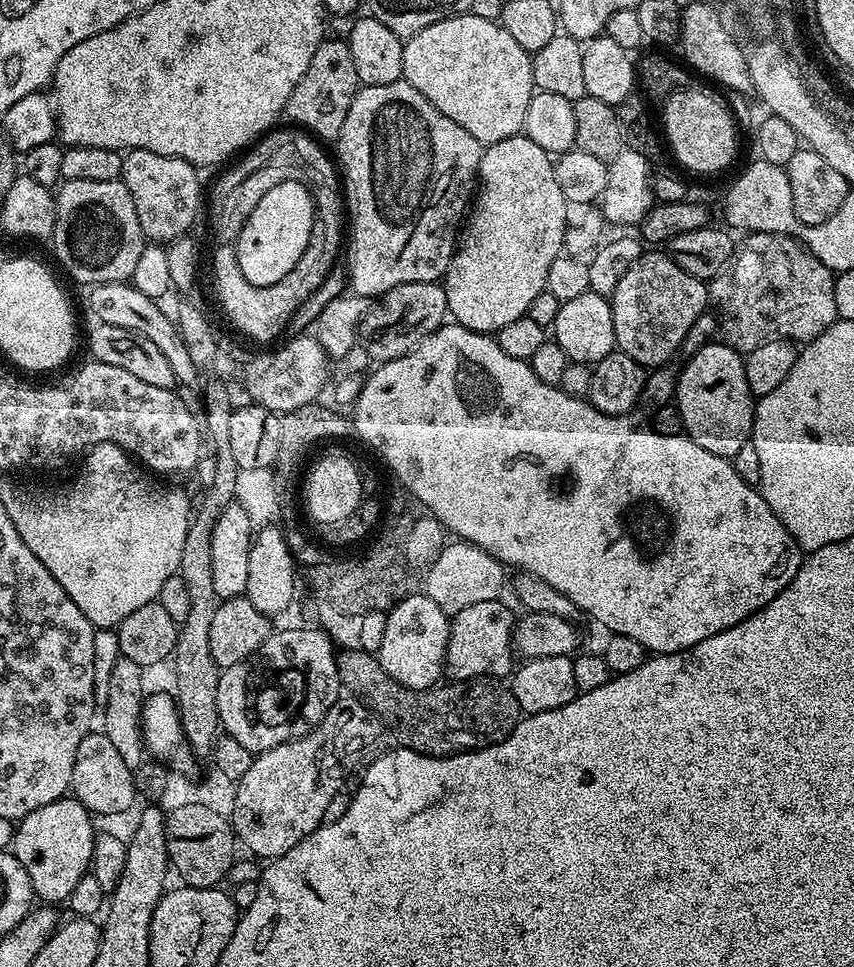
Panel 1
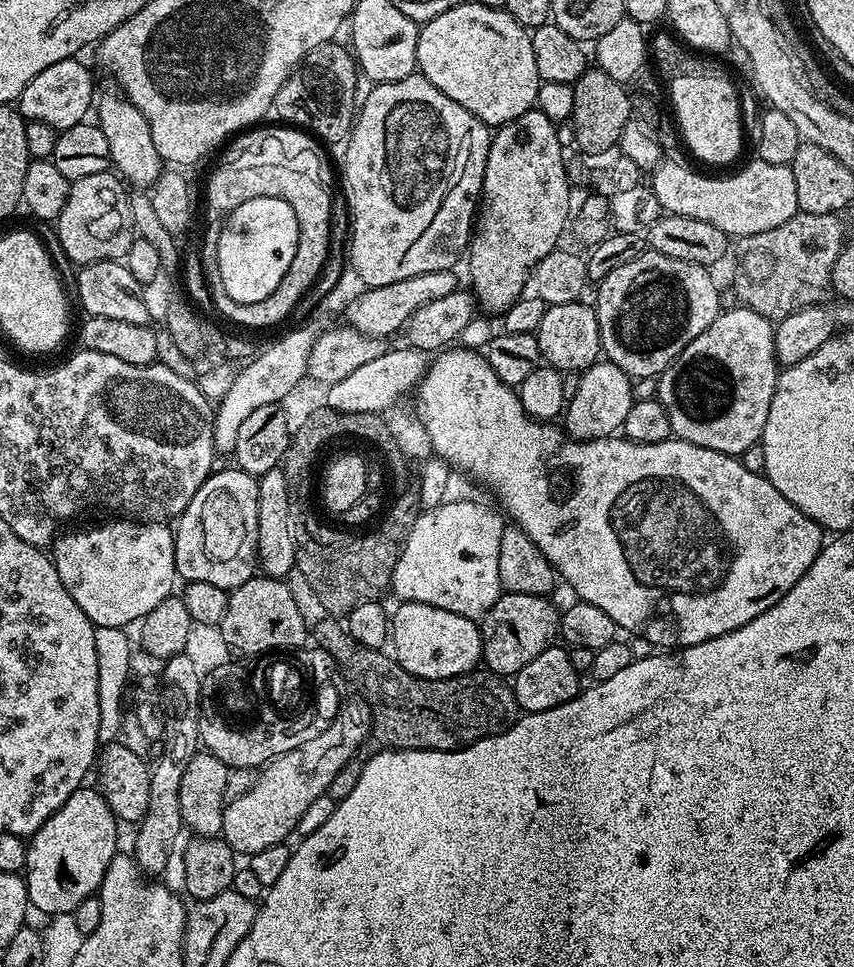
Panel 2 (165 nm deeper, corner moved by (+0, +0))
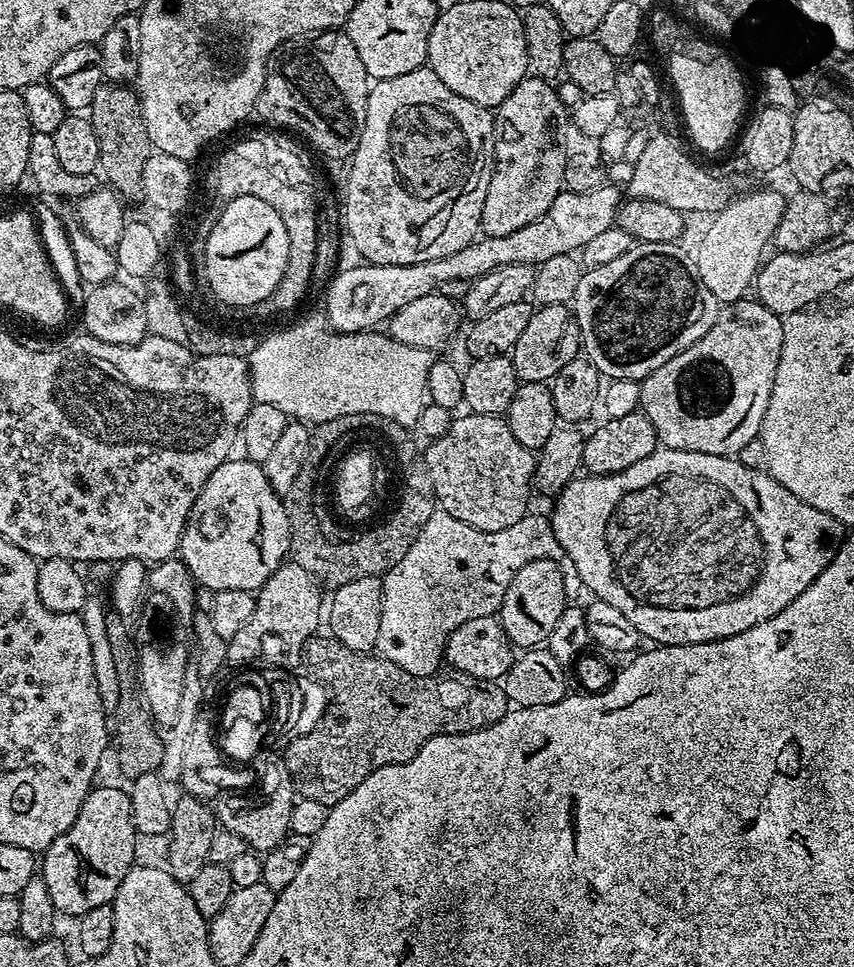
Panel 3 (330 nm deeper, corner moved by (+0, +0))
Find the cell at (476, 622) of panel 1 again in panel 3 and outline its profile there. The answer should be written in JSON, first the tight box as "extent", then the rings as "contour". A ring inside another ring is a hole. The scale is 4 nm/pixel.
{"extent":[498,558,566,650],"contour":[[[551,558],[531,560],[517,570],[510,586],[506,586],[498,619],[513,649],[531,650],[547,645],[554,626],[558,626],[558,618],[562,618],[566,607],[564,576],[560,567]]]}

